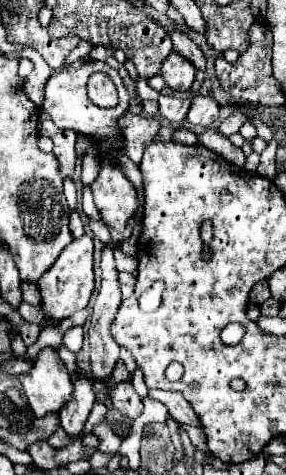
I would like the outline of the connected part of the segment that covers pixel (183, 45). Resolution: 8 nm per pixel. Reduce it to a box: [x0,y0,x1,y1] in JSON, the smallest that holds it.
[171,28,205,70]

